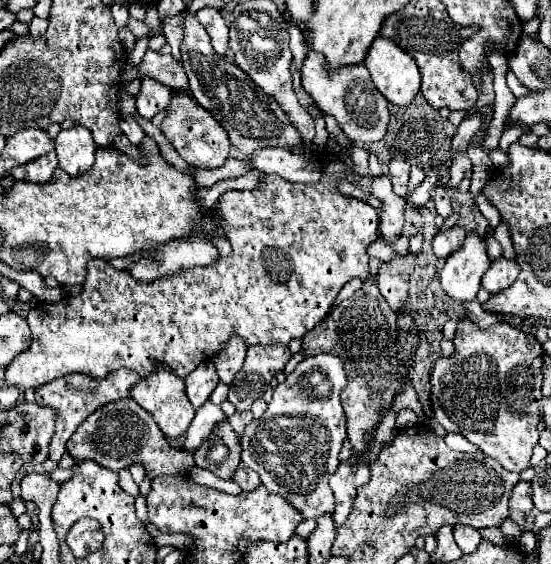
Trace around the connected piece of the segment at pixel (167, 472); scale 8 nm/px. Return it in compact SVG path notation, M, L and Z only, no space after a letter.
M118 400L90 414L68 440L68 452L74 456L76 462L90 458L114 472L130 468L132 464L142 464L148 478L186 474L194 468L192 454L172 448L156 422L150 418L150 414L134 400Z

